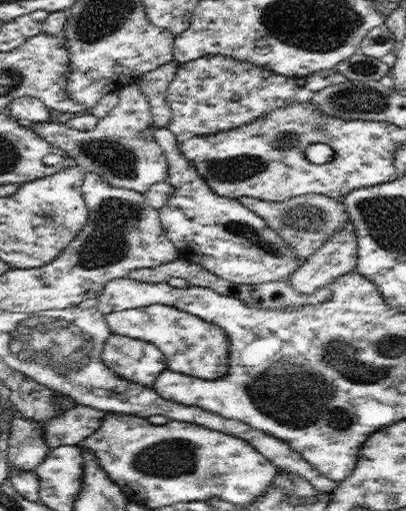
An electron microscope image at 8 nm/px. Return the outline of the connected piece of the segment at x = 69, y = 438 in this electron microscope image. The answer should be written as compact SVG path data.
M76 404L51 418L51 423L42 425L44 441L47 441L51 448L77 445L101 426L105 415L105 411Z

